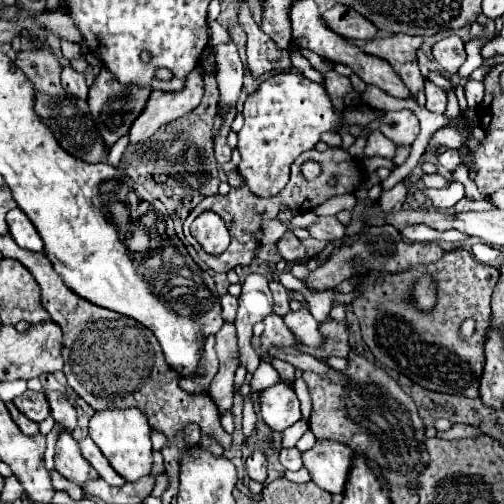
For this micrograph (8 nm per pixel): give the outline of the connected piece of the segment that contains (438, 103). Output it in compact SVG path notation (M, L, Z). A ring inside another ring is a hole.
M426 82L426 108L432 112L446 112L446 92L432 82Z

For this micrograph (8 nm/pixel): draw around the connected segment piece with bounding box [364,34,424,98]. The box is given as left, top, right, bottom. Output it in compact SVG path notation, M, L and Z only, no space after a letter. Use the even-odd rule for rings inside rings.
M392 34L388 38L374 38L366 44L364 52L376 54L392 64L396 74L404 80L404 84L412 90L412 98L424 86L424 76L418 70L416 52L420 50L424 38L422 36L408 36L408 34Z

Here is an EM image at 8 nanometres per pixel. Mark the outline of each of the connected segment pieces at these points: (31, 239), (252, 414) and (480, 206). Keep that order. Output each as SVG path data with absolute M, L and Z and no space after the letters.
M14 208L8 212L8 226L10 226L12 238L20 248L28 248L32 252L44 252L44 242L38 236L38 230L20 208Z
M251 399L244 401L243 405L243 420L242 420L242 432L244 435L244 441L246 441L255 429L257 421L257 414L254 410L254 403Z
M464 197L456 204L456 206L454 206L454 212L487 211L494 208L495 206L490 201L472 200Z

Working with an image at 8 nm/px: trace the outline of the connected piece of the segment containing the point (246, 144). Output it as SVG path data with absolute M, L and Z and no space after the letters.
M295 71L282 72L282 74L268 78L266 82L262 82L260 88L248 96L242 114L244 114L244 128L238 134L238 150L242 154L242 162L240 162L238 170L246 178L250 192L256 196L262 196L262 198L276 196L276 192L280 192L288 184L292 162L302 152L312 150L320 142L322 132L340 130L344 126L344 116L340 112L336 112L334 104L330 102L328 92L320 84L308 80L306 76Z

